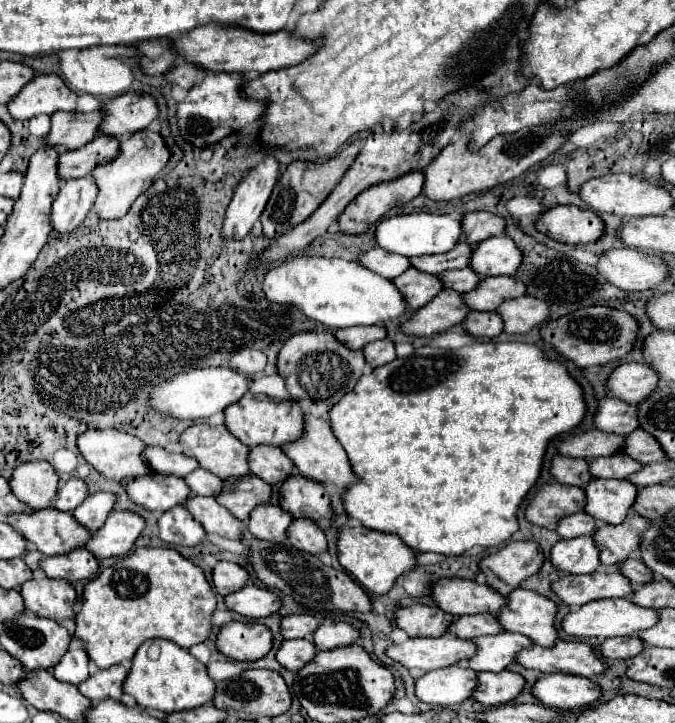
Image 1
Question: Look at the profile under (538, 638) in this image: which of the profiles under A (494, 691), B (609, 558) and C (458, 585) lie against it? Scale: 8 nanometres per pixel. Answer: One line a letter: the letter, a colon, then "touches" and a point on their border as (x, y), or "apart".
A: apart
B: apart
C: touches (503, 606)

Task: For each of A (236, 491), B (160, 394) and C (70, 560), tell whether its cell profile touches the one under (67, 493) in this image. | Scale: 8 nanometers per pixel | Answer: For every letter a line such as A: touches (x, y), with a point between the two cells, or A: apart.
A: apart
B: apart
C: apart

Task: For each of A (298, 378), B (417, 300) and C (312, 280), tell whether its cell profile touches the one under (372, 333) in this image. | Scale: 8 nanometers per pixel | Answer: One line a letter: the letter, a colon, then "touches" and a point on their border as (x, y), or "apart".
A: touches (344, 344)
B: apart
C: touches (358, 325)

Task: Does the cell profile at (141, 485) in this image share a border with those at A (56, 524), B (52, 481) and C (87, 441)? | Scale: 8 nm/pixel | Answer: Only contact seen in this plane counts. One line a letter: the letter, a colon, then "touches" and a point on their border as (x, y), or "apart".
A: apart
B: apart
C: touches (136, 477)

